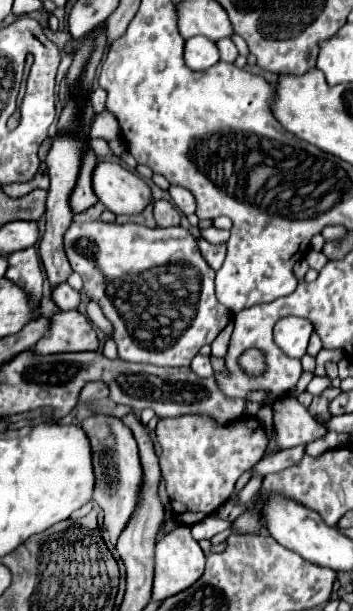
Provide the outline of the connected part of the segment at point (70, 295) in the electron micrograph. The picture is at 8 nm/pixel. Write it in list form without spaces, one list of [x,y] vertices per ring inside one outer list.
[[[61,284],[53,292],[53,302],[59,306],[59,310],[77,310],[81,302],[81,294],[75,292],[69,284]]]

